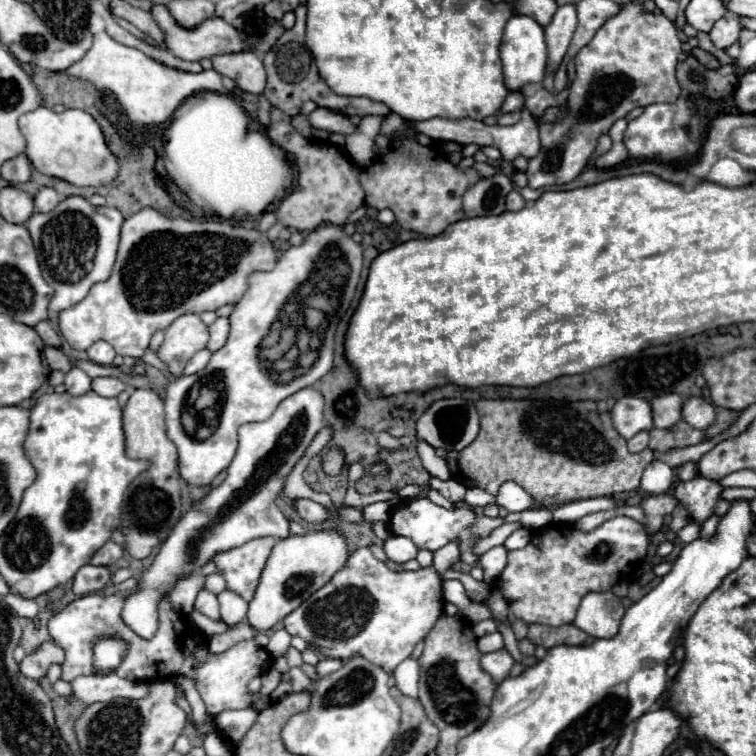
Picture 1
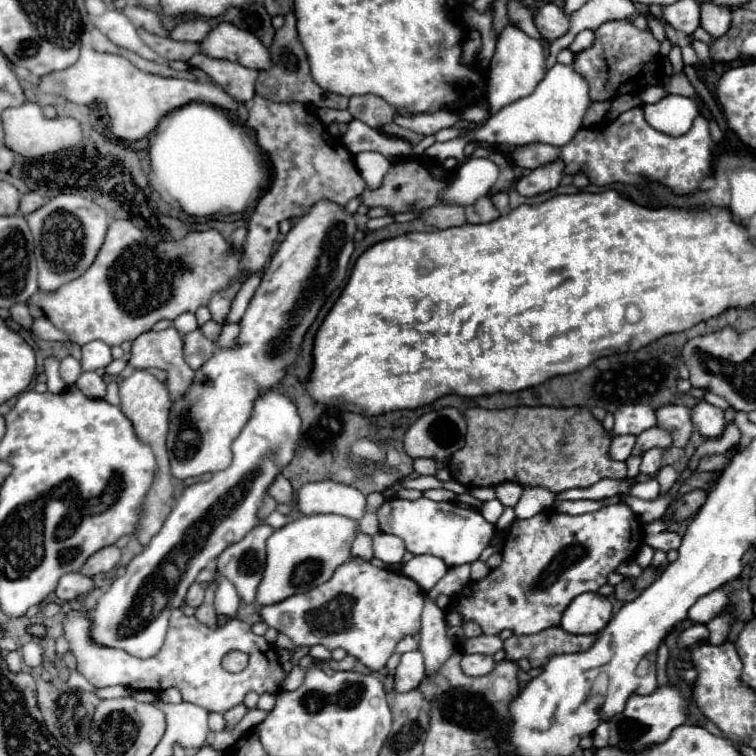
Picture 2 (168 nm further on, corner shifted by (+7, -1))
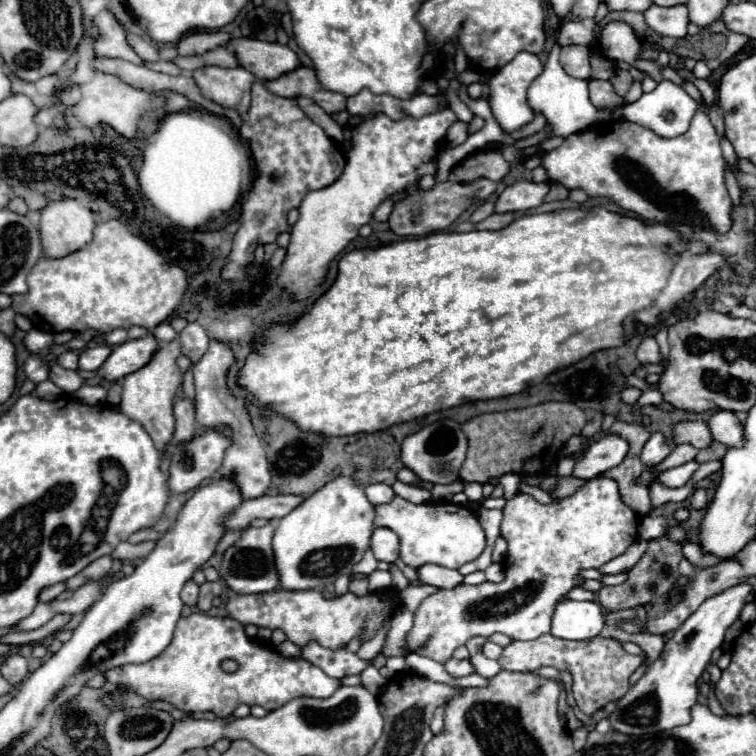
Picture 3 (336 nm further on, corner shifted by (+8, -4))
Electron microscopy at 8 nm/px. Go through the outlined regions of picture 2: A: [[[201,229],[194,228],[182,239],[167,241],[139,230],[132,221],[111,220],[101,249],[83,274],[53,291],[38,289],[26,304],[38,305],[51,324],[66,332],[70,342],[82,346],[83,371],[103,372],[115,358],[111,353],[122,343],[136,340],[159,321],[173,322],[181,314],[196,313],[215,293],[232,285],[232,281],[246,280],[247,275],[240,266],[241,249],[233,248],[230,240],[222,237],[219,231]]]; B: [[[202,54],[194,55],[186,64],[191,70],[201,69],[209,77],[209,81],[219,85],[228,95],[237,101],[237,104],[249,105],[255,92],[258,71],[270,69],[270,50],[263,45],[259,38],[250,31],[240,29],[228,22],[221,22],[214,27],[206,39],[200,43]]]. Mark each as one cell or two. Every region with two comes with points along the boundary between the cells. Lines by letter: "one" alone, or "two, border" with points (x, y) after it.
A: two, border (82, 346), (90, 340), (98, 339), (113, 349)
B: two, border (202, 54), (214, 58), (232, 60), (258, 70)

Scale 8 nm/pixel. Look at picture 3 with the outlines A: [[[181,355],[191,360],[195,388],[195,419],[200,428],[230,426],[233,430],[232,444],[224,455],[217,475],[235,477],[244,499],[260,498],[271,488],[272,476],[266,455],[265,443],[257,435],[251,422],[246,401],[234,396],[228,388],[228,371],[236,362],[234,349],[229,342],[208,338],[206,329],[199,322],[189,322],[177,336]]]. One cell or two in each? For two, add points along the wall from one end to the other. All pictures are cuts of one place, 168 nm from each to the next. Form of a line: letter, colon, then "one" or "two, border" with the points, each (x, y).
A: two, border (210, 339), (207, 349), (192, 366)

